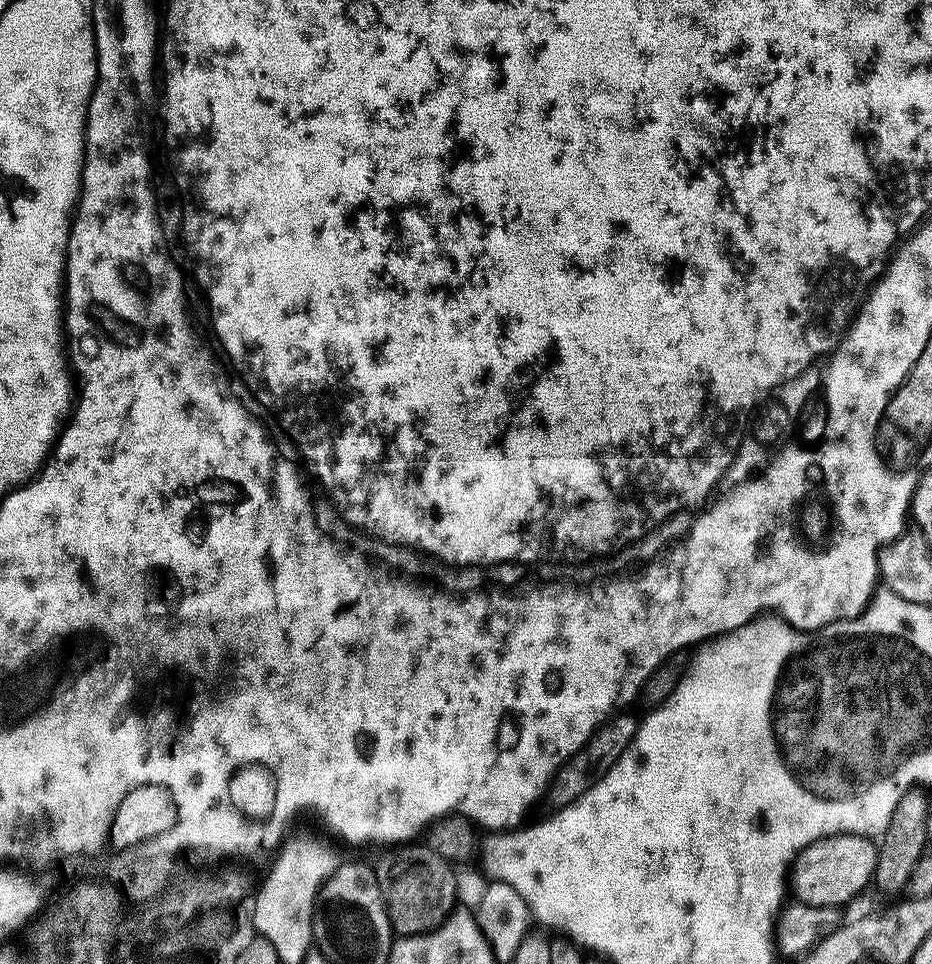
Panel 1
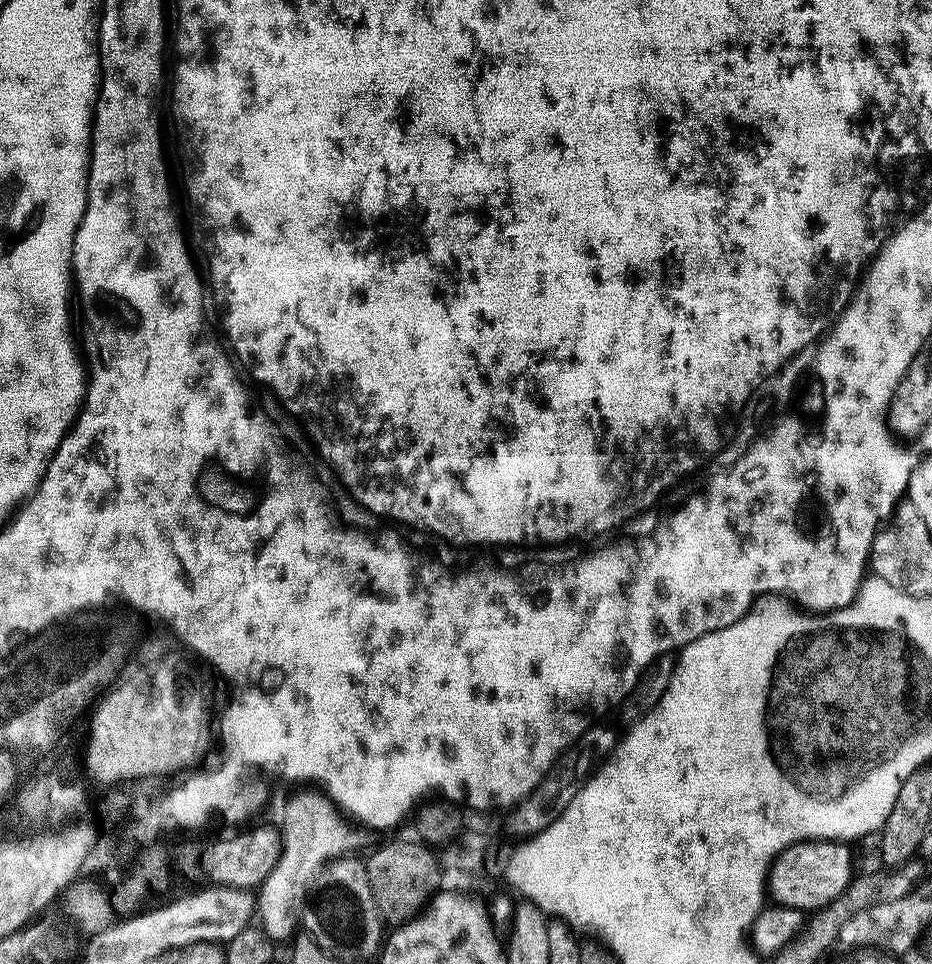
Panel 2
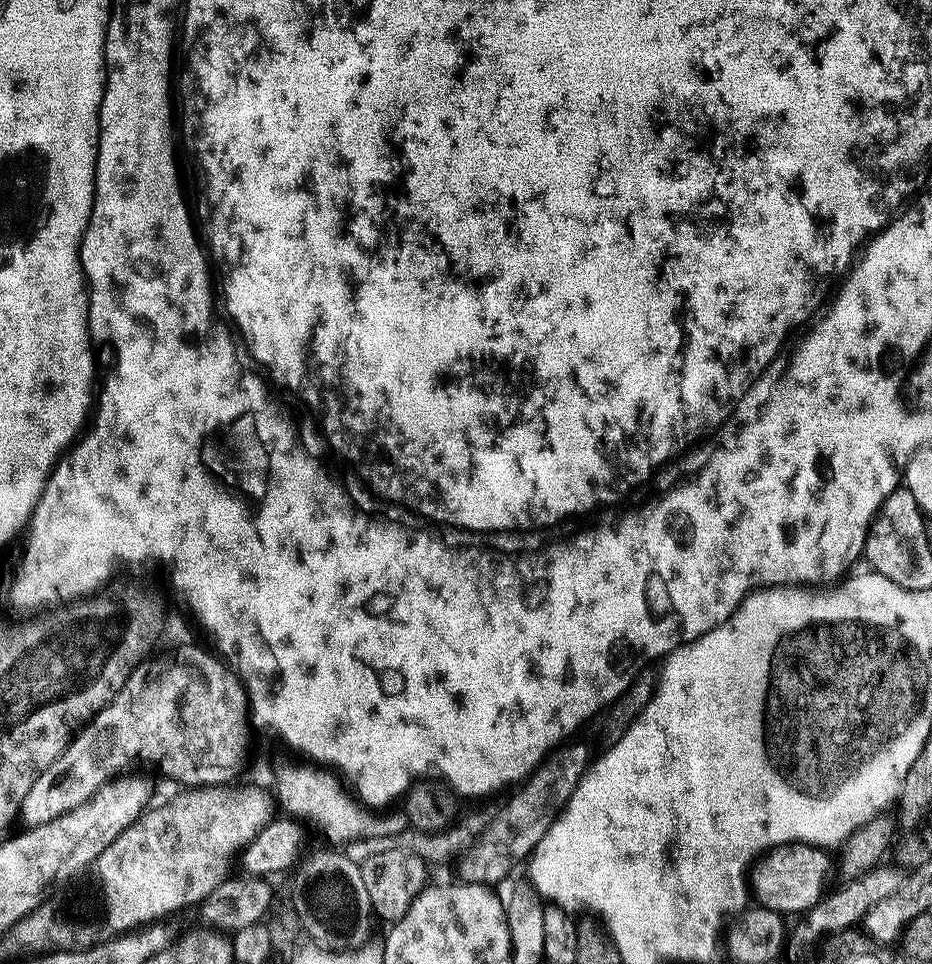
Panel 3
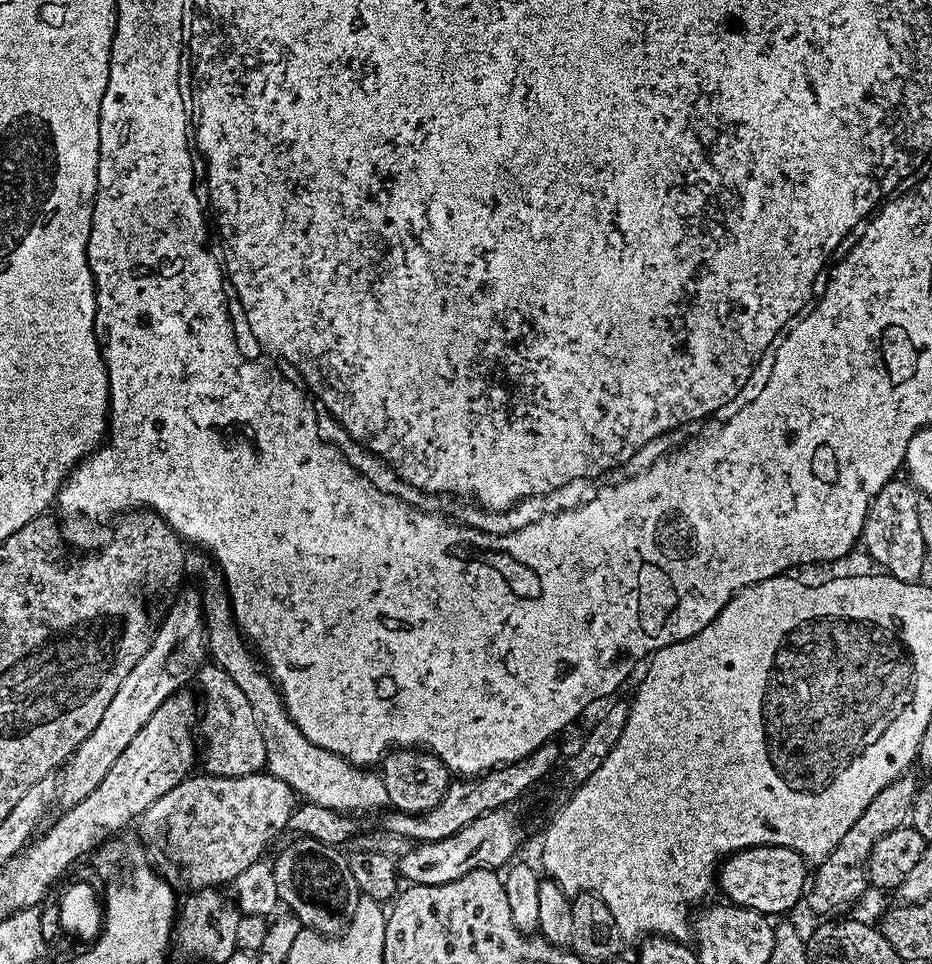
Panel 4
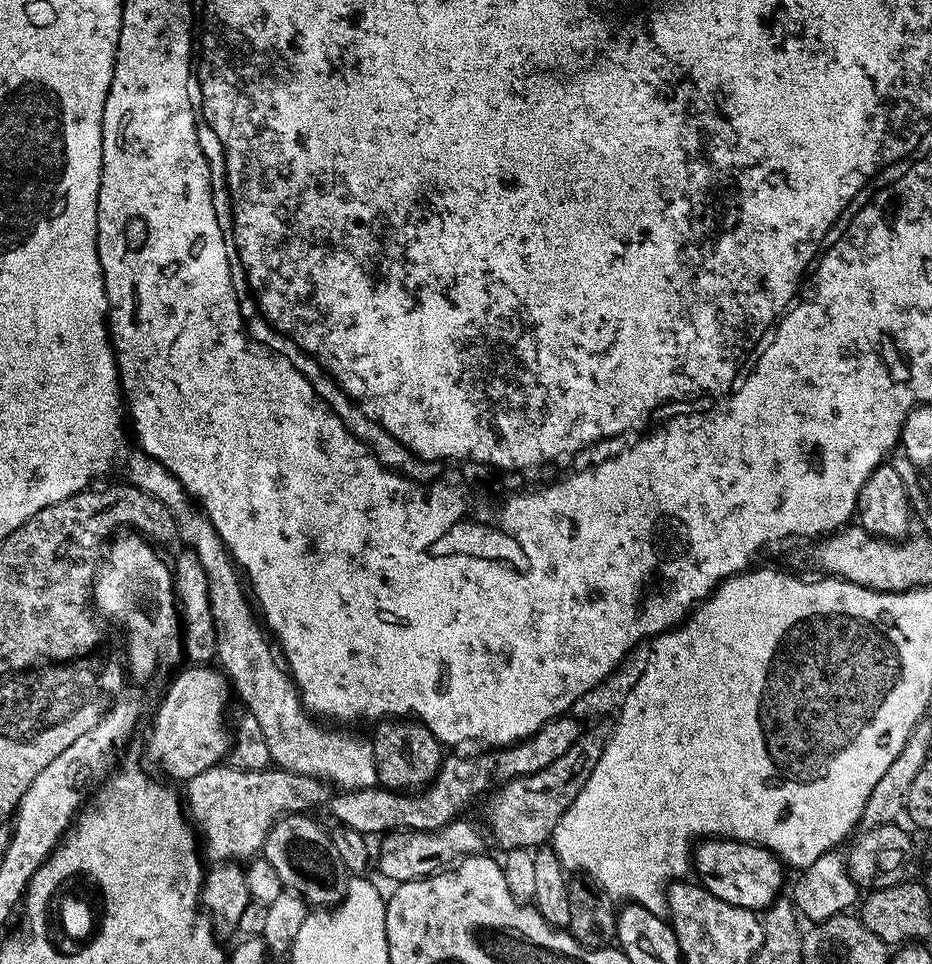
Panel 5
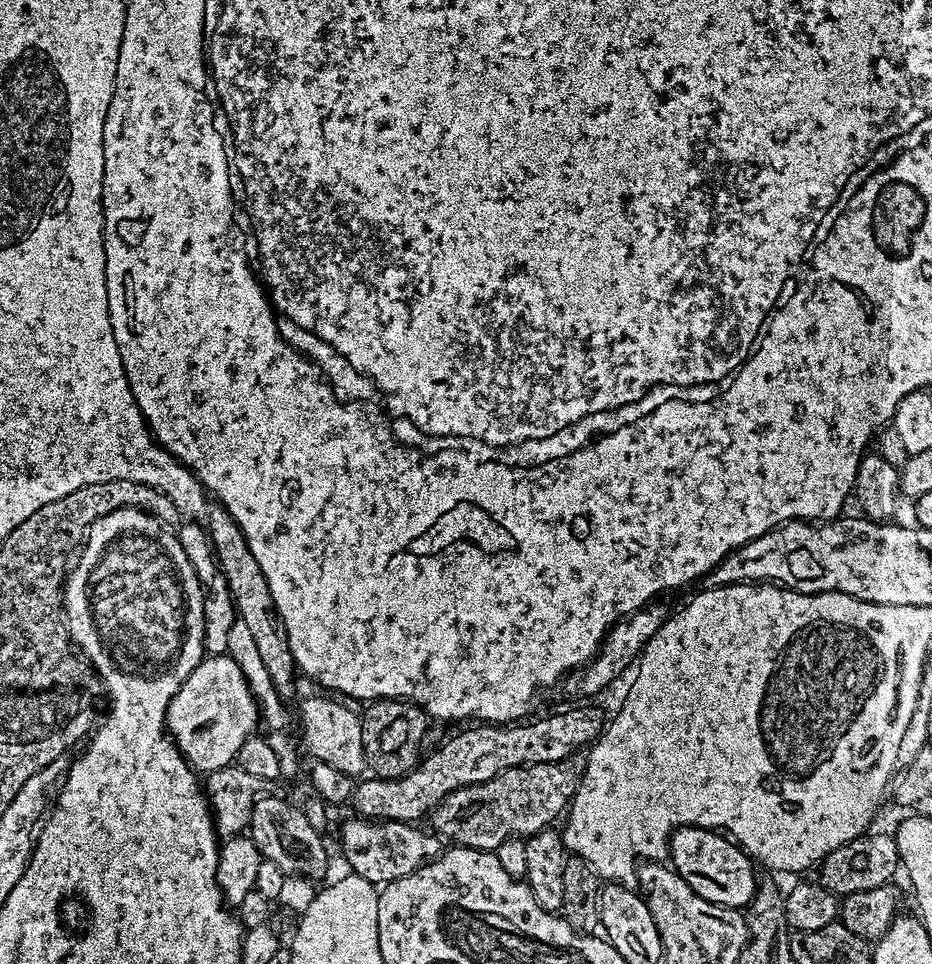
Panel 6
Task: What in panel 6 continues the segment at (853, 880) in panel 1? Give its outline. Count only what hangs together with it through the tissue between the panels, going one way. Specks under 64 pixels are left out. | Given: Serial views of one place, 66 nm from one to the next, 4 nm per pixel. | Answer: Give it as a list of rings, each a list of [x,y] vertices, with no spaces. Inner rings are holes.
[[[690,824],[675,828],[668,843],[668,850],[671,867],[702,898],[706,898],[715,904],[724,904],[727,908],[743,909],[752,903],[756,893],[758,875],[756,876],[756,868],[752,865],[754,863],[753,857],[735,839],[711,828],[702,828],[698,824]]]

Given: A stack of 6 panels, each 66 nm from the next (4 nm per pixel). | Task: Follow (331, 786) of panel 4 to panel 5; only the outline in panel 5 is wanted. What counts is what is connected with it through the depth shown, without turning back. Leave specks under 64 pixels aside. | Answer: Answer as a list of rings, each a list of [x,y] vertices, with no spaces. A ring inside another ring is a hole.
[[[209,527],[207,531],[206,535],[200,530],[193,532],[190,550],[202,562],[202,570],[206,570],[208,579],[206,602],[210,606],[216,626],[216,660],[228,677],[235,695],[236,692],[240,695],[241,702],[246,706],[244,707],[246,712],[258,720],[263,740],[269,746],[271,763],[285,772],[297,772],[299,776],[309,778],[317,776],[320,780],[329,780],[330,783],[337,784],[340,787],[337,789],[340,790],[377,787],[371,743],[359,744],[358,741],[351,740],[340,732],[323,732],[315,724],[317,721],[313,719],[308,709],[302,706],[300,693],[291,675],[282,667],[246,595],[245,585],[244,588],[240,585],[242,576],[237,569],[236,561],[228,553],[228,548],[218,530]]]

